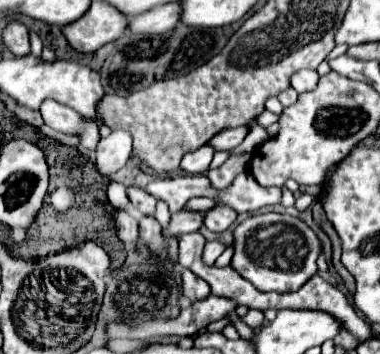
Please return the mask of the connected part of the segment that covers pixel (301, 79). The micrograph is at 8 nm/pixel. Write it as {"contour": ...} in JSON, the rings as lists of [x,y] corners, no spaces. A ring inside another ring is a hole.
{"contour":[[[298,71],[292,75],[290,79],[290,85],[298,91],[298,93],[306,93],[306,91],[312,91],[316,85],[318,85],[318,73],[316,71]]]}

